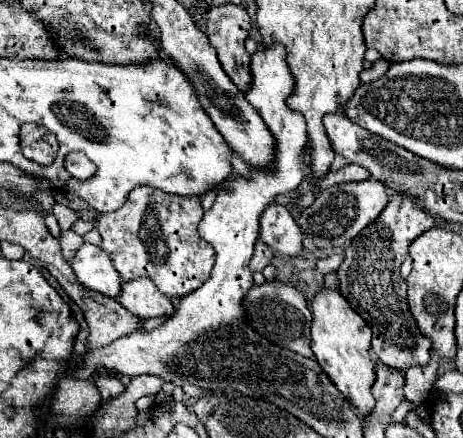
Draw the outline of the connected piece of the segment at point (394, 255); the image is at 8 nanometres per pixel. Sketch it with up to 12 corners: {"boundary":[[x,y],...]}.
{"boundary":[[393,197],[347,245],[339,289],[381,363],[427,365],[401,263],[435,225]]}

